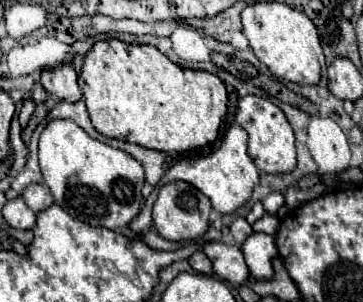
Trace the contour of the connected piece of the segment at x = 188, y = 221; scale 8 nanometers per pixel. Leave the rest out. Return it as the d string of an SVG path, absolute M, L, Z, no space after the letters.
M171 182L159 190L159 196L153 204L153 224L165 240L173 240L173 242L193 240L193 238L199 238L201 234L205 234L205 230L209 226L209 212L211 212L209 198L205 194L201 194L195 186L181 184L181 190L179 190L177 184Z

